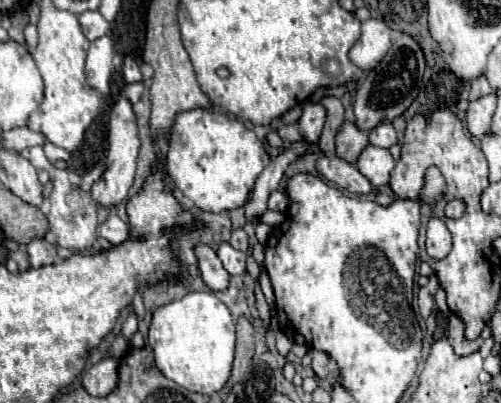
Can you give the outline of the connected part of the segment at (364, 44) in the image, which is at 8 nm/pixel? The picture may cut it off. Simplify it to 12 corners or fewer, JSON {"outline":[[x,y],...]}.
{"outline":[[384,20],[362,22],[350,60],[372,70],[386,56],[390,28]]}

